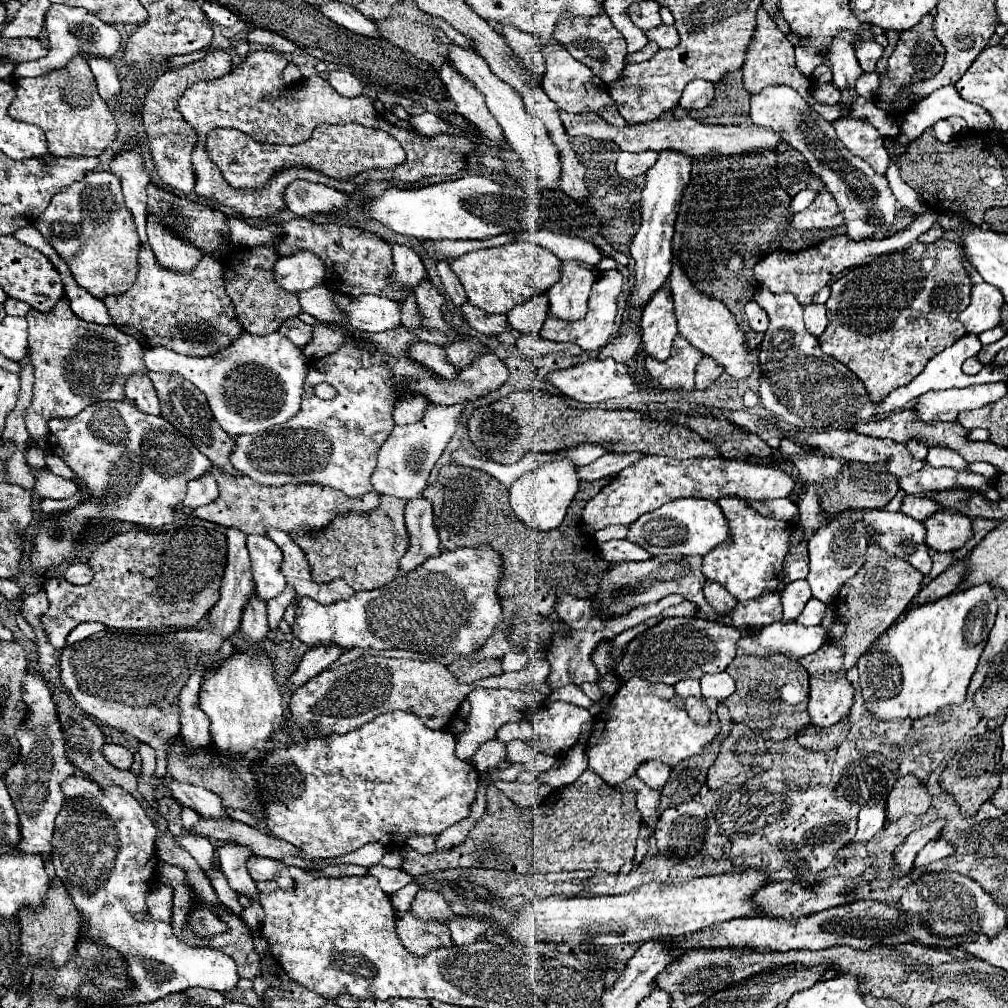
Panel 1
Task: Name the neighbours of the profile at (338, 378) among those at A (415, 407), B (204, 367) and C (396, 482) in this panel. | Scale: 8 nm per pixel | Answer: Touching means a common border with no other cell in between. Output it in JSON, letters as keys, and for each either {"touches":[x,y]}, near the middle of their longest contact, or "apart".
{"A":{"touches":[400,400]},"B":{"touches":[291,417]},"C":{"touches":[376,458]}}

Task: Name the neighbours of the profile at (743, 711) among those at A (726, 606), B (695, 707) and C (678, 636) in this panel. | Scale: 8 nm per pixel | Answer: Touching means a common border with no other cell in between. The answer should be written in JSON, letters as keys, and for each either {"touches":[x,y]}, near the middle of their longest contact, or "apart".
{"A":"apart","B":"apart","C":{"touches":[730,662]}}

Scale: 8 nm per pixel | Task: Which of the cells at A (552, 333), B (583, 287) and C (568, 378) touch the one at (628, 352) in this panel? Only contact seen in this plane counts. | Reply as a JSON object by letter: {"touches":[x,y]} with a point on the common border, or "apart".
{"A":{"touches":[600,348]},"B":"apart","C":{"touches":[616,361]}}

